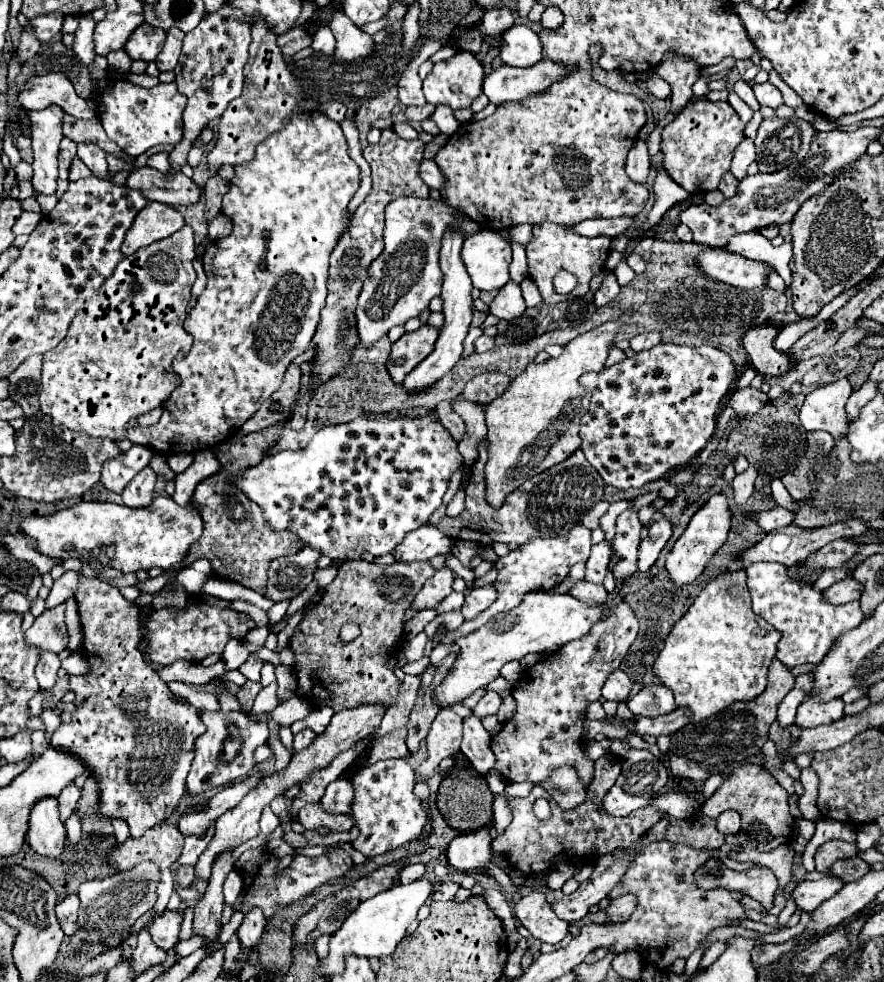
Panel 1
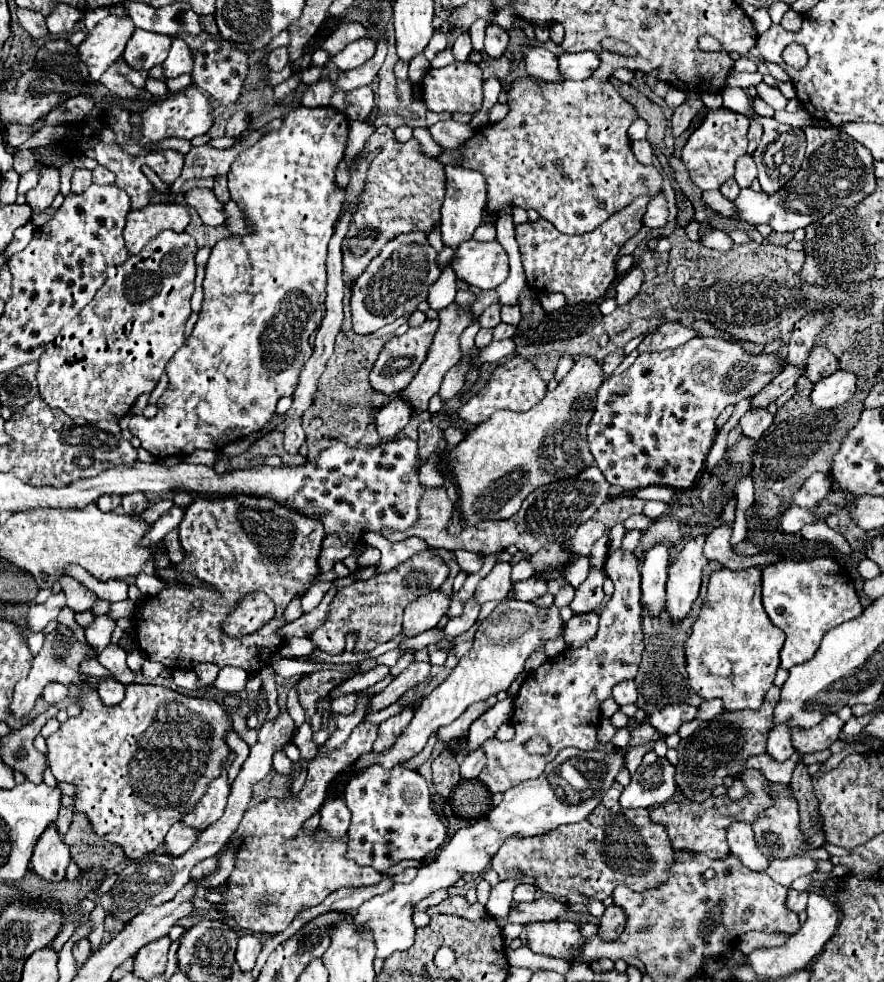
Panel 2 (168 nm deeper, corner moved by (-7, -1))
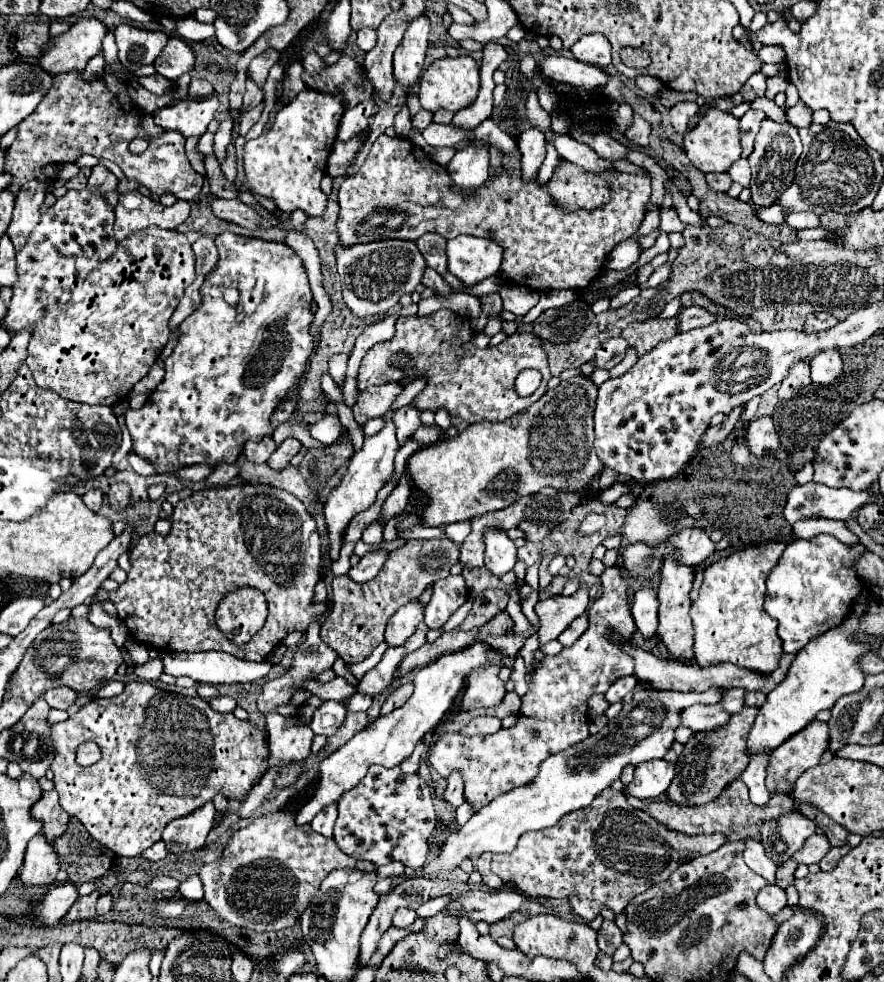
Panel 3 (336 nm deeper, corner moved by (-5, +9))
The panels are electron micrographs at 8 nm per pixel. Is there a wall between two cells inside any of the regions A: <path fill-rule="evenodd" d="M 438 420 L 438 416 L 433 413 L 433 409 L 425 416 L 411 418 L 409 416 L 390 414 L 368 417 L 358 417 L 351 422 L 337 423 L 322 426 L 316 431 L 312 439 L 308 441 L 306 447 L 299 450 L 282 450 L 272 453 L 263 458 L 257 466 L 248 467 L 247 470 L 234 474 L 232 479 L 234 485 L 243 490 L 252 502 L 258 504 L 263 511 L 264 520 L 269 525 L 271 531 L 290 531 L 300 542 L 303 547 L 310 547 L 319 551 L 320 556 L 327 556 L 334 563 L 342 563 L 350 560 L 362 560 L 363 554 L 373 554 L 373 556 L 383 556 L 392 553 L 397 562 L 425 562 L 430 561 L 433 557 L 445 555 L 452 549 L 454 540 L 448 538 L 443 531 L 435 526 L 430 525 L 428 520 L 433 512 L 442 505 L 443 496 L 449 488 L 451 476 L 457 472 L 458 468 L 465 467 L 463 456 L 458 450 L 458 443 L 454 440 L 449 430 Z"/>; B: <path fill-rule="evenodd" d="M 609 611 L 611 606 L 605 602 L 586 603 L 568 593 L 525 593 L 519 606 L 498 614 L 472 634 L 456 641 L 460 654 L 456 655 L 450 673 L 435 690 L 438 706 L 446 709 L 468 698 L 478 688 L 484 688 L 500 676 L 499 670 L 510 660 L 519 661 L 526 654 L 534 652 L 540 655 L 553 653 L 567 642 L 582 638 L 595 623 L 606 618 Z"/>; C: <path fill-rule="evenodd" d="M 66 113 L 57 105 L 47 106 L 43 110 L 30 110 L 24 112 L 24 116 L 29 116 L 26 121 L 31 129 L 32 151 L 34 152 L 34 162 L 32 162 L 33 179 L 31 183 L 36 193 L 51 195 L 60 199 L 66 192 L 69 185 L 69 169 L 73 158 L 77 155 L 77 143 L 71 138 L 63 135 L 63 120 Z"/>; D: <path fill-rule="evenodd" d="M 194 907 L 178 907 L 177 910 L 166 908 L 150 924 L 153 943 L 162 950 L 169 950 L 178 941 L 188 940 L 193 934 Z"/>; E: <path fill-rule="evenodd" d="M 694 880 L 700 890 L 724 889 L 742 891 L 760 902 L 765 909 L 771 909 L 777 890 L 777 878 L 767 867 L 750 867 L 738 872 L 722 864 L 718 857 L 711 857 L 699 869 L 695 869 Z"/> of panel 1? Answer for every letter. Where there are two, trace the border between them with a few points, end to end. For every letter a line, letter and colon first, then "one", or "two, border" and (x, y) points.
A: two, border (428, 523), (413, 529), (392, 552)
B: one
C: two, border (64, 137), (59, 142), (57, 178), (54, 192)
D: two, border (184, 907), (184, 915), (178, 931), (178, 940)
E: one

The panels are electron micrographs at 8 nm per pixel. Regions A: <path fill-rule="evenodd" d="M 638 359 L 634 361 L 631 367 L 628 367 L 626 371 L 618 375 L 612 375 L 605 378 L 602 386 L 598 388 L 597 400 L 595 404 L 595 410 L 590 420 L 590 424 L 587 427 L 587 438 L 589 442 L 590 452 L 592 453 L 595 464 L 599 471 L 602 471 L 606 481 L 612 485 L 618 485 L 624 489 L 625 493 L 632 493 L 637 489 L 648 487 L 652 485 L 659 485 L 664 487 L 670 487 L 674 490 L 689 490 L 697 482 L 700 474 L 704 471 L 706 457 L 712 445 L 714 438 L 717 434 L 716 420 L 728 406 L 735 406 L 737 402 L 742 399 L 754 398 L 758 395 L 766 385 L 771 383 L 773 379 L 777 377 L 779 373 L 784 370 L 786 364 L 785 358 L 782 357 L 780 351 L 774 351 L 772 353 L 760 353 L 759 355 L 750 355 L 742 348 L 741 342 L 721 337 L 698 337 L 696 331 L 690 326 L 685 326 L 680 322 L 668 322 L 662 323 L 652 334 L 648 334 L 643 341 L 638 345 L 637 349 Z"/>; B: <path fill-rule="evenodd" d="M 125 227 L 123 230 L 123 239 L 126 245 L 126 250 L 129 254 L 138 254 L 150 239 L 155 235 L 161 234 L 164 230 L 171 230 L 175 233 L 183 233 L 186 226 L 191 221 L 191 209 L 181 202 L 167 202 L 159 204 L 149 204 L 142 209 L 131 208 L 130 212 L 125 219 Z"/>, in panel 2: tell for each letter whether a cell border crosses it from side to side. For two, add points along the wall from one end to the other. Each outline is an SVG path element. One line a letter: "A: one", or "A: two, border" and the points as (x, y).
A: two, border (696, 336), (674, 348), (667, 348), (661, 351), (645, 351), (640, 354)
B: one

